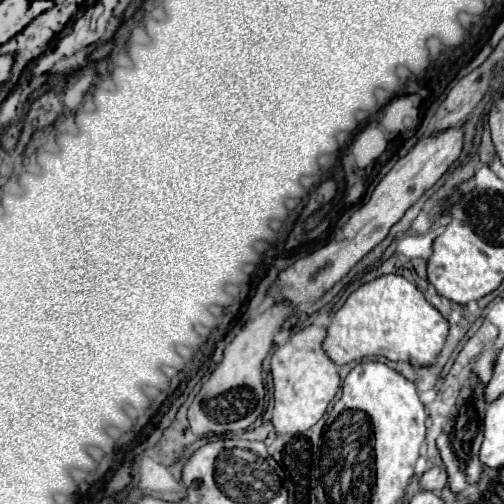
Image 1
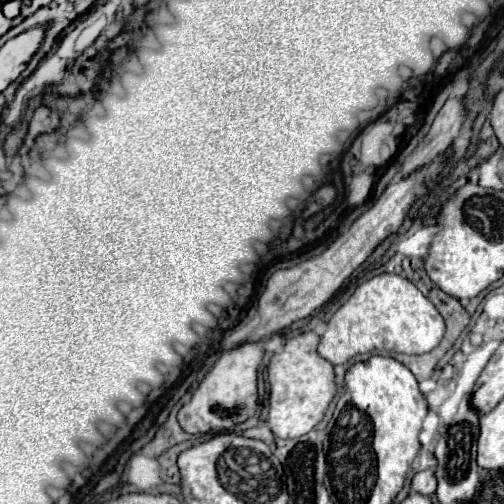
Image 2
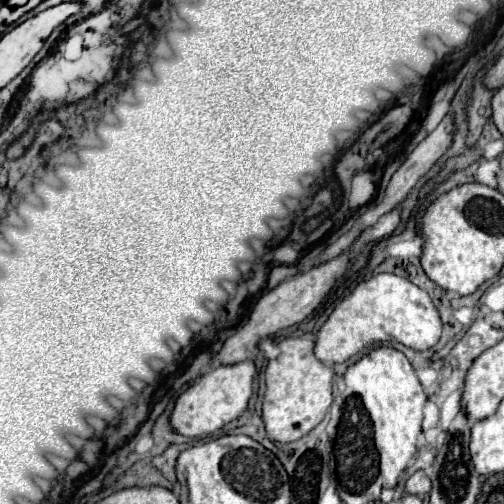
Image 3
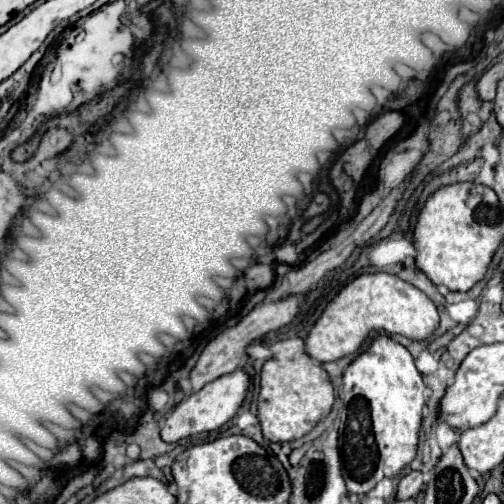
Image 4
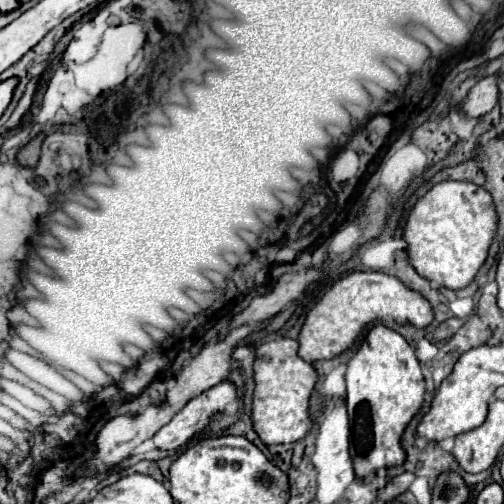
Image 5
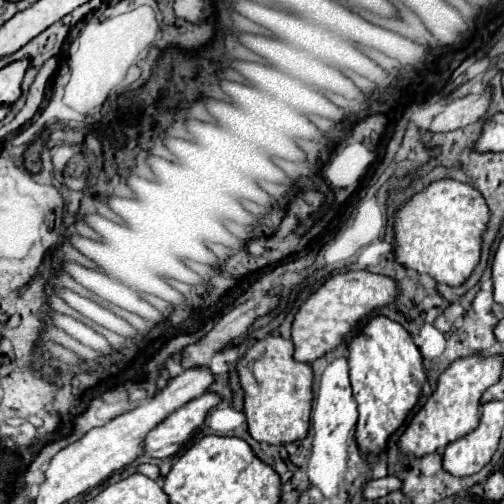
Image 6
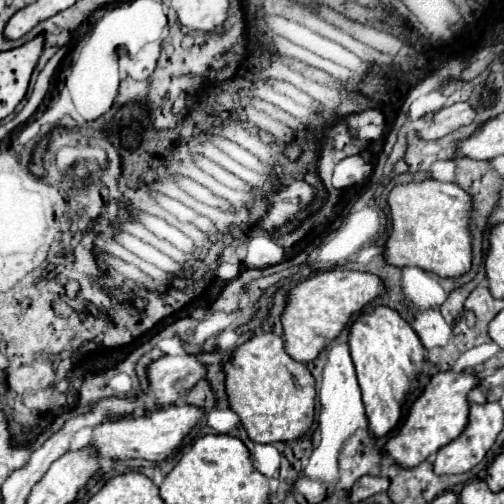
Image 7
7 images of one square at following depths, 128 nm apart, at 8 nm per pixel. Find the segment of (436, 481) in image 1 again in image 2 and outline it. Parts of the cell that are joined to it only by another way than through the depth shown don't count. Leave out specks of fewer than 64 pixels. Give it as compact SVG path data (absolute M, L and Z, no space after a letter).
M422 470L412 478L412 490L432 496L436 492L436 476L434 470Z

